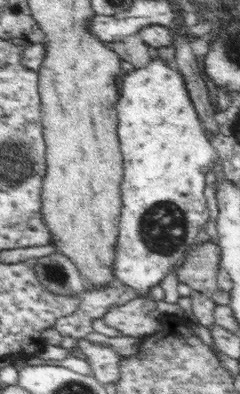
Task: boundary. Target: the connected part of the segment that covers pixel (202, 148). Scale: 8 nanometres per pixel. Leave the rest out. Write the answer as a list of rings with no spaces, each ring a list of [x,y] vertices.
[[[157,57],[146,67],[125,71],[117,101],[118,138],[124,160],[122,209],[116,239],[114,276],[117,283],[138,292],[138,297],[150,298],[149,290],[158,285],[176,264],[180,264],[192,249],[200,230],[210,215],[204,189],[206,173],[216,167],[219,156],[211,145],[210,134],[199,119],[189,95],[187,84],[174,64],[167,65]]]

